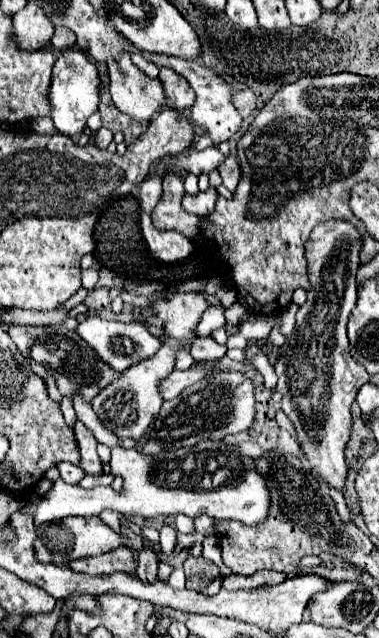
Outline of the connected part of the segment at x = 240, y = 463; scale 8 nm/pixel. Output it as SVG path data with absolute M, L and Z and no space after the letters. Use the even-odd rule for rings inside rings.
M72 394L72 404L78 420L94 434L100 444L110 446L112 450L112 472L124 478L124 486L115 492L110 486L96 486L91 489L80 488L74 484L66 484L64 480L52 482L52 488L38 500L28 502L20 508L34 518L34 524L40 526L47 522L60 520L66 516L98 516L102 510L114 510L124 516L142 516L142 518L158 518L158 516L176 516L184 514L190 518L198 518L206 514L214 520L238 520L246 526L256 526L264 522L268 516L270 494L264 476L256 470L254 460L238 452L236 446L218 440L204 440L192 448L180 448L170 456L144 456L136 448L126 450L120 446L120 439L112 434L96 412L92 404L82 398L82 394Z

